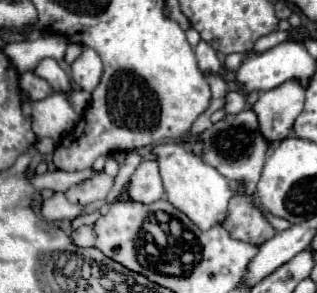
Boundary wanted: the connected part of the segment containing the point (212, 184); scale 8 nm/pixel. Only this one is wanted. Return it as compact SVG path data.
M162 143L152 149L152 155L156 157L160 167L164 197L178 211L184 211L184 215L188 215L188 219L194 221L200 229L210 229L212 225L218 225L224 219L232 189L230 183L214 167L208 167L208 163L204 163L198 155L186 151L178 143Z

